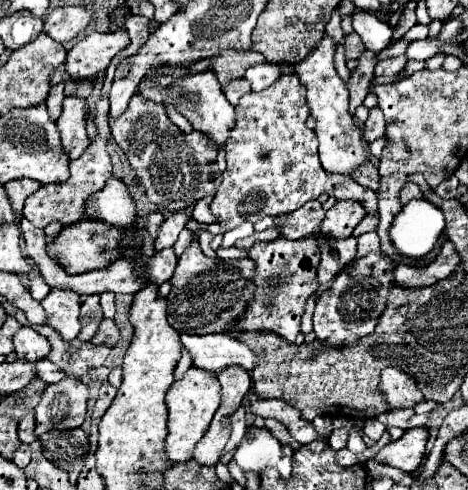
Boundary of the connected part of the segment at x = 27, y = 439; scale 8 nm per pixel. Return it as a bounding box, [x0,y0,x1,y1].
[18,411,38,443]

